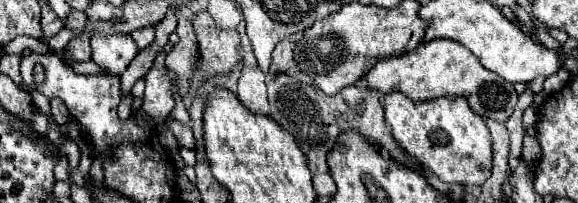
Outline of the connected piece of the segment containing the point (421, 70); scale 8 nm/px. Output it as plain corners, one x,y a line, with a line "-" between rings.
452,40
422,42
408,54
380,60
376,66
372,66
372,70
368,70
368,74
364,74
362,80
370,92
402,92
416,102
440,98
446,94
464,96
476,114
480,114
484,120
492,118
498,122
506,122
510,118
518,100
518,94
510,82
486,70
466,46

